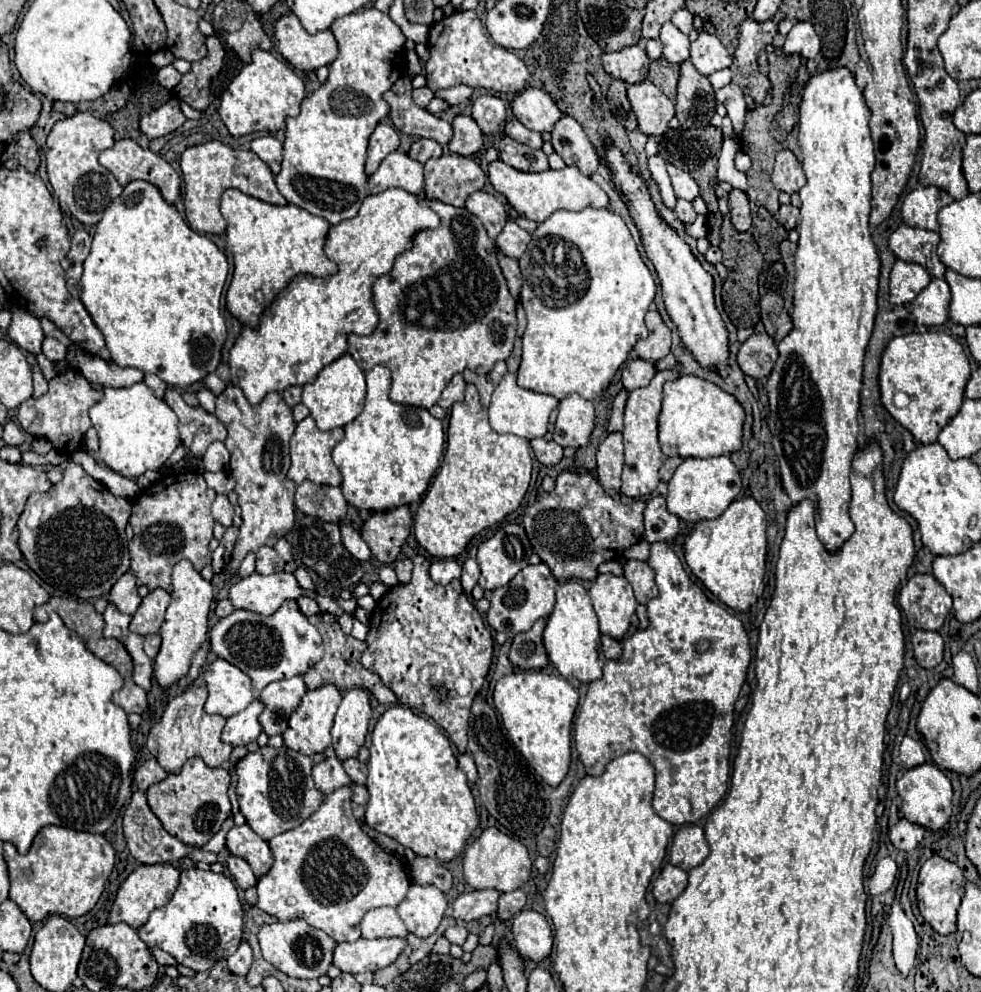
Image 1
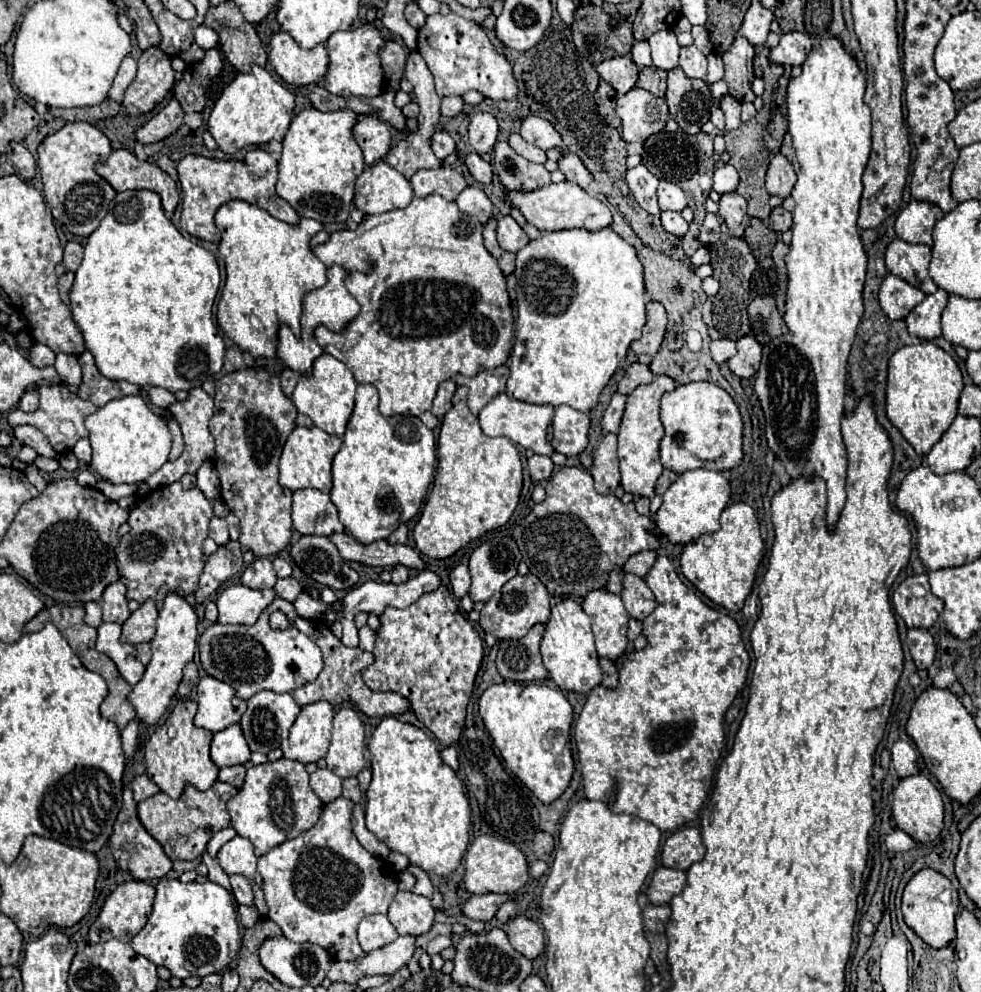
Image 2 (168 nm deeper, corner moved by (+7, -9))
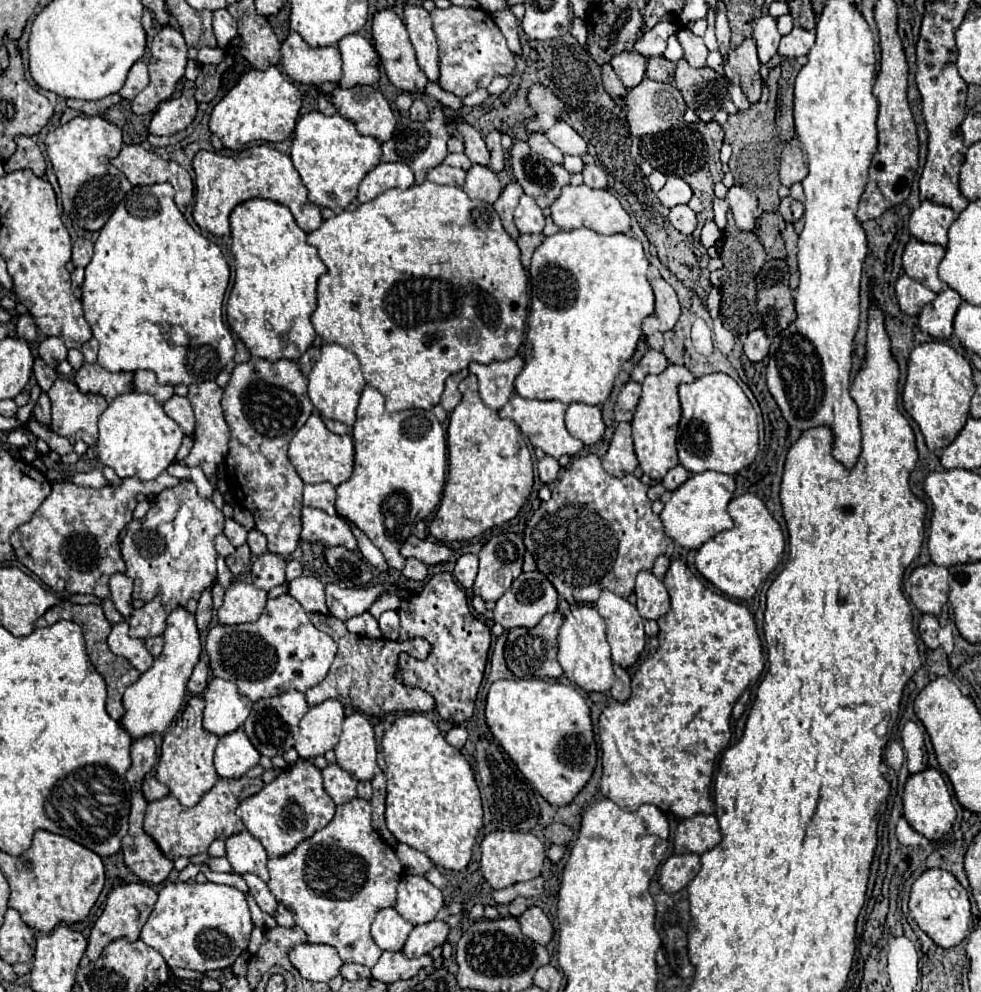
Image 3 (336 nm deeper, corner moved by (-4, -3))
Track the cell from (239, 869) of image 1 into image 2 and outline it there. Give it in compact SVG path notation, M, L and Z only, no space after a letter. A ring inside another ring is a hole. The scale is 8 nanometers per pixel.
M239 874L231 876L231 886L233 886L233 894L235 894L239 904L253 906L253 890L251 890L251 886L249 886L245 876L239 876Z

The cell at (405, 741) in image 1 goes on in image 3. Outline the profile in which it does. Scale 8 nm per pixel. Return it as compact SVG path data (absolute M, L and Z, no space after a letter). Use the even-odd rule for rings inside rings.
M404 714L394 720L392 728L382 736L382 754L386 760L386 826L396 836L420 852L424 852L434 864L448 870L464 870L472 856L472 846L482 828L482 802L480 790L474 780L472 766L460 750L450 746L442 732L424 714Z

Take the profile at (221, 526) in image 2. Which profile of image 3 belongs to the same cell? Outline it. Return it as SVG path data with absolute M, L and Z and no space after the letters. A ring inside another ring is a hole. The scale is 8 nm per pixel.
M228 518L226 520L226 526L224 526L224 534L226 534L226 538L232 542L232 546L242 546L244 542L246 542L246 528L244 526L240 526L236 520L232 520L232 518Z

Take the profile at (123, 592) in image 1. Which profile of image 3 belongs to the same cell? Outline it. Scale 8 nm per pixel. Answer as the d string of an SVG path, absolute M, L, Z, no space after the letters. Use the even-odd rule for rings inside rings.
M114 574L110 578L110 592L112 592L112 602L116 610L124 616L130 618L134 612L132 608L132 580L126 574Z

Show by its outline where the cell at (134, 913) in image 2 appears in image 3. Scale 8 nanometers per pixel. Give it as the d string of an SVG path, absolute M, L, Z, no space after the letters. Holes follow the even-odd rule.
M134 882L134 884L124 884L124 886L114 888L112 894L108 896L108 900L106 900L106 908L104 908L102 916L96 920L96 924L90 932L86 956L90 960L96 960L102 954L102 948L116 938L128 938L130 942L138 940L140 930L150 916L156 898L158 898L158 892L150 884L144 884L144 882Z

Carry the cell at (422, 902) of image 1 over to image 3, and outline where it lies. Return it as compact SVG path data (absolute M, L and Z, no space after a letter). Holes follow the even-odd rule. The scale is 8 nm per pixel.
M402 876L398 884L398 900L394 906L402 918L412 924L426 924L436 918L442 906L442 892L424 876Z

